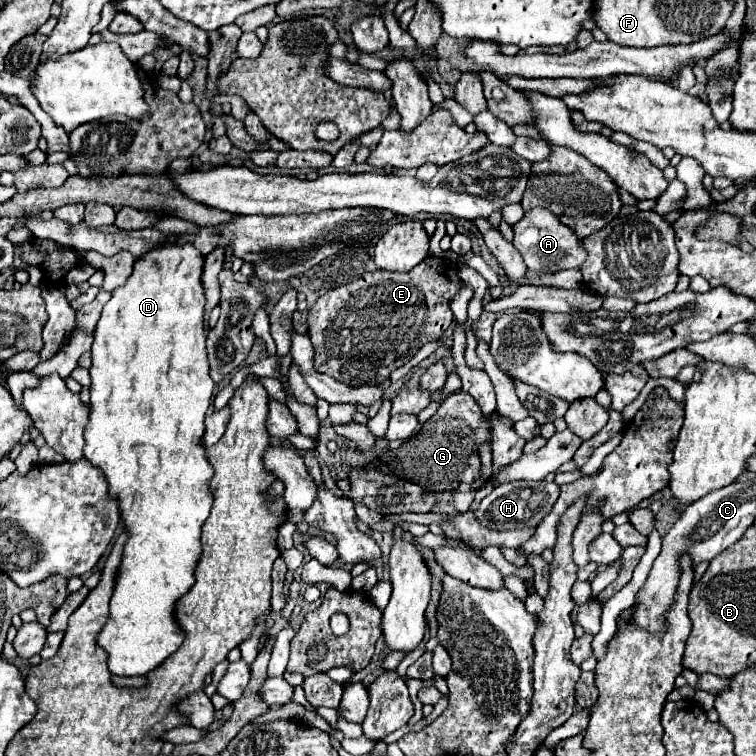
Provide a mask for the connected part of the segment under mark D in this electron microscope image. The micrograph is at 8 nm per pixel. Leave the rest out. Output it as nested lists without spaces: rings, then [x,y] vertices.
[[[186,243],[182,247],[164,245],[158,249],[148,251],[144,257],[140,257],[134,265],[134,273],[130,275],[128,283],[124,287],[118,287],[112,293],[112,299],[104,305],[102,317],[96,325],[94,331],[94,343],[92,343],[92,367],[90,367],[90,419],[84,429],[84,459],[88,459],[94,467],[98,467],[106,481],[108,481],[108,495],[118,499],[120,507],[120,519],[124,521],[124,531],[128,533],[128,541],[124,545],[122,553],[122,563],[114,581],[114,593],[110,599],[110,617],[104,625],[104,629],[98,633],[96,641],[98,645],[108,653],[108,669],[114,675],[124,675],[124,677],[134,677],[134,675],[146,675],[152,669],[156,669],[162,661],[168,659],[184,641],[184,633],[176,621],[176,601],[182,597],[182,593],[188,593],[188,587],[192,587],[194,581],[194,569],[198,565],[202,545],[200,545],[200,535],[202,535],[202,525],[208,519],[210,507],[212,507],[212,491],[210,491],[210,479],[212,479],[212,465],[206,457],[206,449],[202,443],[204,437],[204,415],[210,405],[214,381],[208,375],[208,359],[206,359],[206,335],[204,335],[204,287],[200,283],[204,267],[204,257],[200,257],[200,251],[192,247],[192,243]]]

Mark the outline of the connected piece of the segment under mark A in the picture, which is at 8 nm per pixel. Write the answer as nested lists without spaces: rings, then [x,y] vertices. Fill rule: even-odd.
[[[528,209],[524,217],[512,225],[514,229],[514,247],[524,257],[524,263],[534,273],[556,273],[560,269],[580,267],[586,259],[586,251],[582,249],[582,241],[574,235],[572,229],[562,225],[554,213],[548,209]]]

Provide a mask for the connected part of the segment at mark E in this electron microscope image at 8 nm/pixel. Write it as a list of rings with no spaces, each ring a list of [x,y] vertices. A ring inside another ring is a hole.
[[[428,257],[408,273],[364,273],[360,279],[322,295],[308,311],[308,337],[314,345],[314,365],[318,373],[330,375],[336,381],[354,387],[382,385],[390,373],[408,363],[424,343],[438,341],[450,327],[454,319],[450,311],[450,299],[460,291],[462,285],[456,273],[456,263],[440,257]]]

